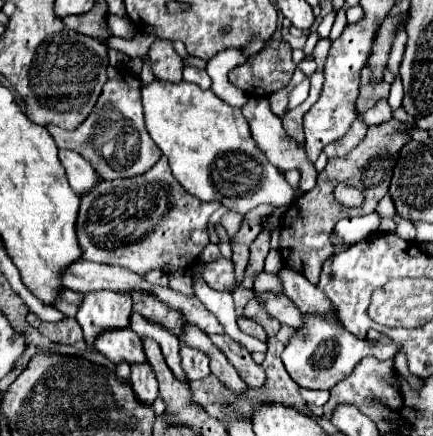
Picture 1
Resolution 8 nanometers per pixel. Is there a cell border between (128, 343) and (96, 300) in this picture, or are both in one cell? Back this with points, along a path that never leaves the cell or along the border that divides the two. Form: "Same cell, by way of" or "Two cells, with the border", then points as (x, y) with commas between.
Two cells, with the border (94, 348), (94, 342), (97, 338), (97, 335), (100, 335), (104, 330), (128, 327)

